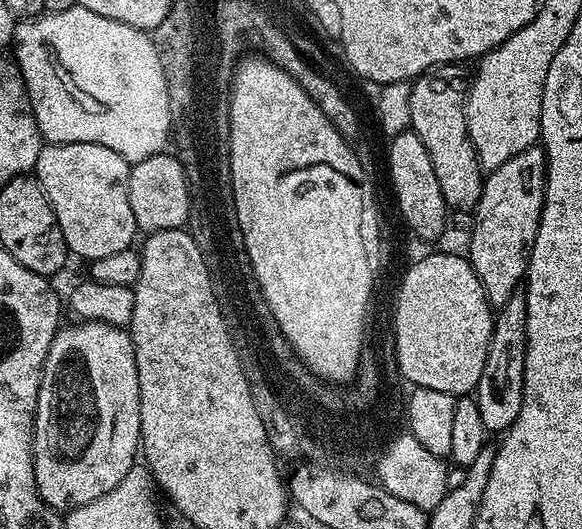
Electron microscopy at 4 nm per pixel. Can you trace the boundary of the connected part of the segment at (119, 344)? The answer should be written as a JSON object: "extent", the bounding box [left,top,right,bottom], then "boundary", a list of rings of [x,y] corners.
{"extent":[32,321,140,511],"boundary":[[[80,321],[67,329],[57,329],[54,339],[48,348],[46,363],[40,373],[40,390],[36,404],[36,419],[33,425],[32,457],[35,459],[35,483],[40,497],[57,511],[70,511],[79,505],[85,505],[112,491],[135,466],[140,442],[140,400],[138,399],[138,371],[136,356],[132,346],[132,334],[127,328],[118,325],[107,325],[105,321]]]}

